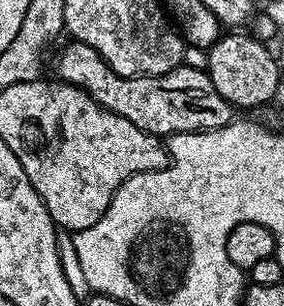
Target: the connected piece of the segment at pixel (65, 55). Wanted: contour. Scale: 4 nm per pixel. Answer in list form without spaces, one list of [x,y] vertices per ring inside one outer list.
[[[74,39],[68,42],[63,53],[55,57],[54,76],[64,85],[84,89],[93,100],[101,103],[101,107],[129,119],[129,123],[141,127],[146,133],[197,133],[220,129],[233,120],[233,106],[217,95],[211,76],[202,68],[190,69],[190,64],[184,63],[160,77],[122,77],[114,73],[93,47]]]

